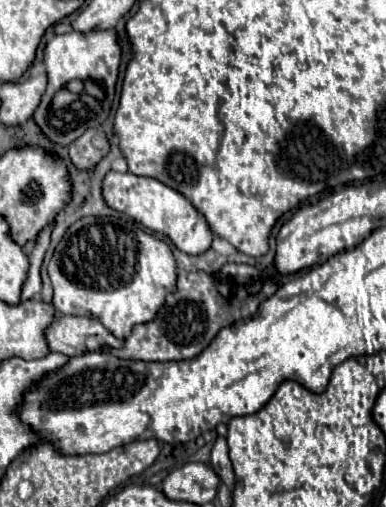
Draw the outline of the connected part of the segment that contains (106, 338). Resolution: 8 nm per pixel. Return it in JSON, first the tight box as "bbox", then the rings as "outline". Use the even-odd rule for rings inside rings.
{"bbox":[45,315,123,357],"outline":[[[59,315],[47,327],[45,339],[49,351],[59,351],[69,357],[97,351],[103,345],[111,345],[111,347],[123,345],[123,341],[111,335],[97,319],[75,317],[75,315]]]}

